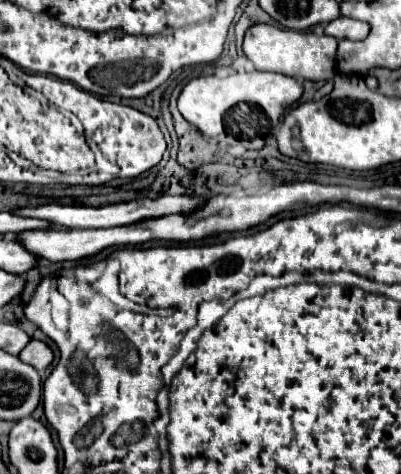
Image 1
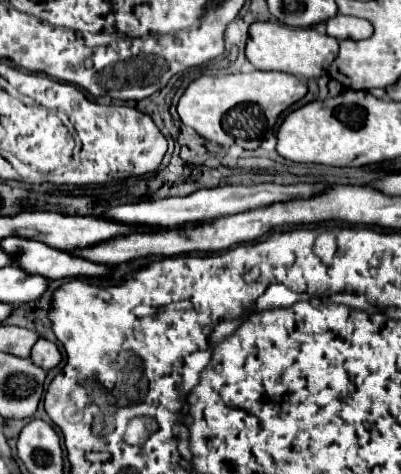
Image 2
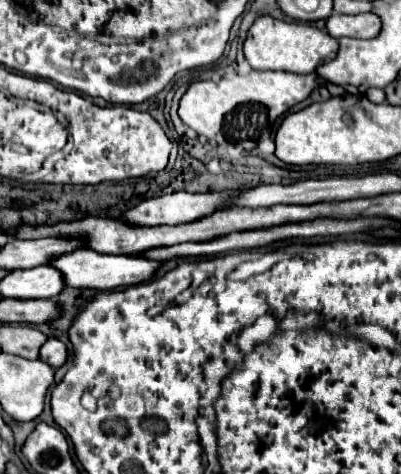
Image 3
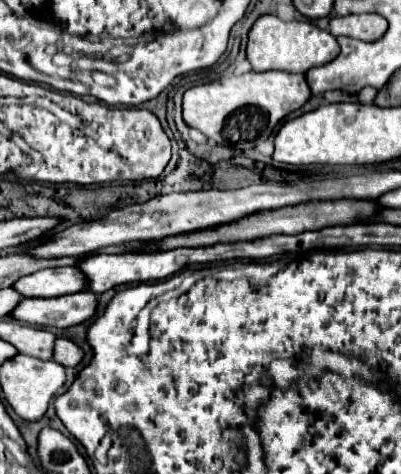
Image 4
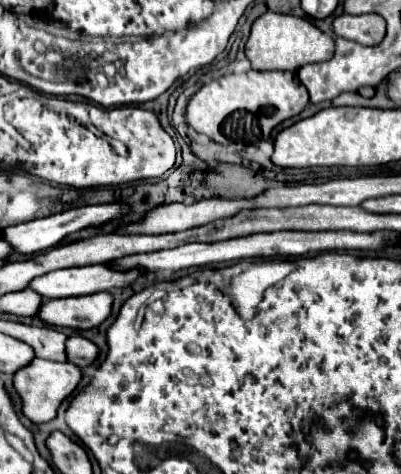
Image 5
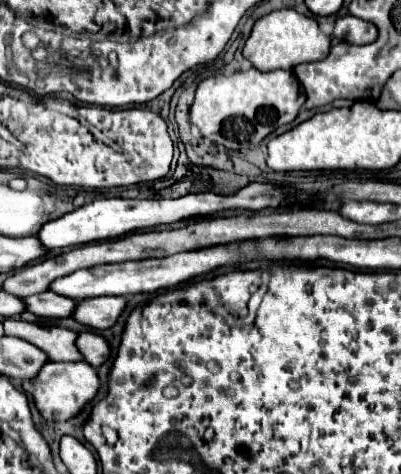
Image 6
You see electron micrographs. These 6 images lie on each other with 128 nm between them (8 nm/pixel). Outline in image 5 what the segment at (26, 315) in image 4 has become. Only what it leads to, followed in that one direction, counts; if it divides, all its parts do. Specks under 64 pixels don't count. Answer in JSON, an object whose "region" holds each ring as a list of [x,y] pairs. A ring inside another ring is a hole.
{"region":[[[96,292],[78,298],[46,300],[44,308],[40,308],[38,318],[54,326],[88,330],[108,320],[108,316],[112,314],[112,304],[114,296],[110,292]]]}

